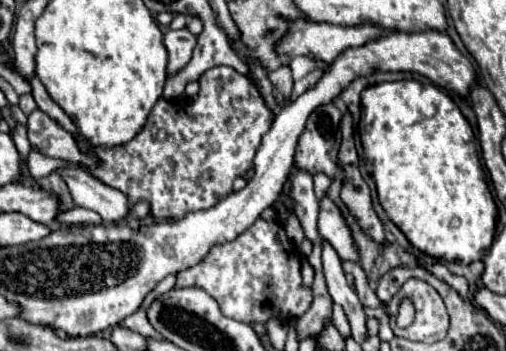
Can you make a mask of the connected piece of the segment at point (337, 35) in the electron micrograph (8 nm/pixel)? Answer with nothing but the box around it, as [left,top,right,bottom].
[278,21,388,65]

